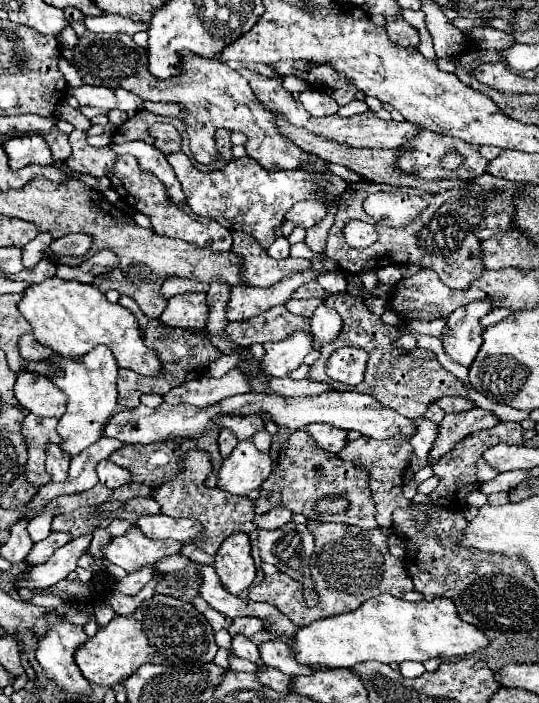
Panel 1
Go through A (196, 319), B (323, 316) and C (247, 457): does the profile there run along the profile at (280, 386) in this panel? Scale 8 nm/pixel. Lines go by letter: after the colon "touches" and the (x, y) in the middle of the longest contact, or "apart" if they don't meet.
A: apart
B: apart
C: apart

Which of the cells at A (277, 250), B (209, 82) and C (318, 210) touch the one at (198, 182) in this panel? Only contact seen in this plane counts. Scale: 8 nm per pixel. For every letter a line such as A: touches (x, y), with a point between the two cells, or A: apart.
A: touches (271, 243)
B: touches (269, 169)
C: touches (300, 201)

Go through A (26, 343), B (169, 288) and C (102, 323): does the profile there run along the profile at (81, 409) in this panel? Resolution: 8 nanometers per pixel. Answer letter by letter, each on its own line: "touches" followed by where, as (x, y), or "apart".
A: touches (40, 360)
B: apart
C: touches (89, 351)

